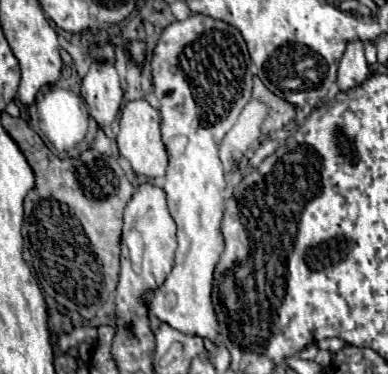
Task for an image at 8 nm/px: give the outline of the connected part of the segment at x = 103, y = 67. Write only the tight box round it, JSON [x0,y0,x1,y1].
[81,62,123,126]

